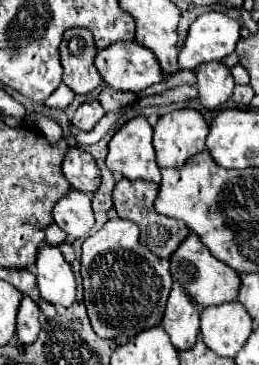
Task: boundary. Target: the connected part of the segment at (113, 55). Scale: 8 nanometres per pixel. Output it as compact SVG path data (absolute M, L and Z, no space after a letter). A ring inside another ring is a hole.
M116 42L100 50L94 64L102 80L116 90L142 92L162 80L156 56L136 42Z

